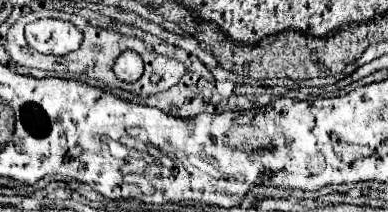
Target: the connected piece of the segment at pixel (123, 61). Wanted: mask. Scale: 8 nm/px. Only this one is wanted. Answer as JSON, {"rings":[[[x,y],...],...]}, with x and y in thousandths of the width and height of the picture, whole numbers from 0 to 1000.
{"rings":[[[327,236],[302,274],[302,292],[291,311],[291,340],[317,387],[348,387],[369,349],[369,292],[348,245]]]}

